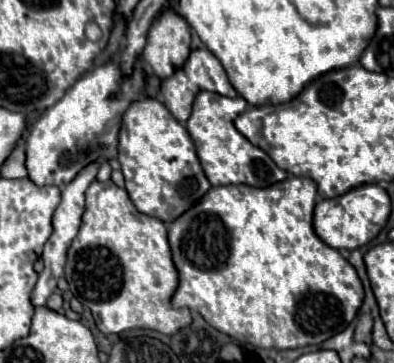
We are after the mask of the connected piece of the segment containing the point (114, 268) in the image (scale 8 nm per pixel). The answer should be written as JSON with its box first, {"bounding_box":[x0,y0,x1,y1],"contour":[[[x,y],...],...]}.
{"bounding_box":[64,180,190,334],"contour":[[[112,180],[94,182],[88,188],[82,228],[68,248],[64,276],[74,298],[92,310],[96,326],[104,334],[118,334],[130,328],[150,328],[162,334],[174,334],[182,326],[190,324],[190,310],[172,310],[170,306],[170,298],[178,286],[178,274],[168,248],[166,224],[154,216],[140,214],[128,192],[118,188]]]}

